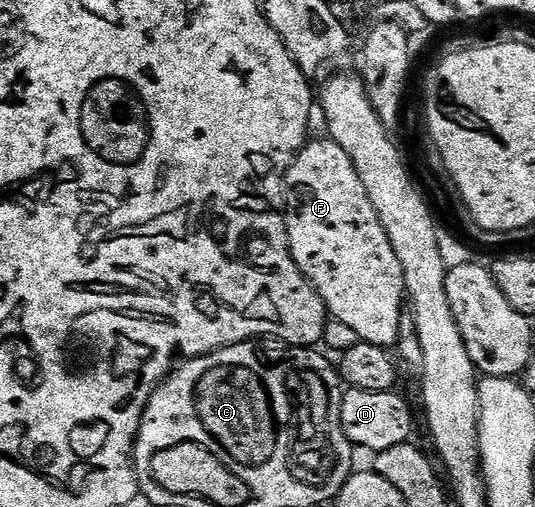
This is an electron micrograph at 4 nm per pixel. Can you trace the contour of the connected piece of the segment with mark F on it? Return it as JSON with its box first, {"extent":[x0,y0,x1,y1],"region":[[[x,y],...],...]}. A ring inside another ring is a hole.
{"extent":[284,139,406,347],"region":[[[331,139],[323,140],[309,140],[304,148],[293,157],[292,164],[287,166],[284,175],[284,212],[288,223],[288,246],[292,252],[292,258],[296,266],[302,271],[302,275],[318,291],[318,295],[324,301],[329,314],[335,320],[346,323],[359,340],[385,347],[395,346],[399,339],[399,315],[406,305],[402,263],[398,263],[398,255],[394,255],[394,247],[390,247],[390,239],[386,239],[386,231],[378,219],[378,211],[374,211],[374,203],[370,203],[370,195],[366,195],[366,187],[362,187],[362,179],[358,179],[358,171],[354,171],[354,163],[350,163],[350,155],[346,155],[346,151],[342,151],[342,147],[338,147],[338,143],[334,143]]]}

